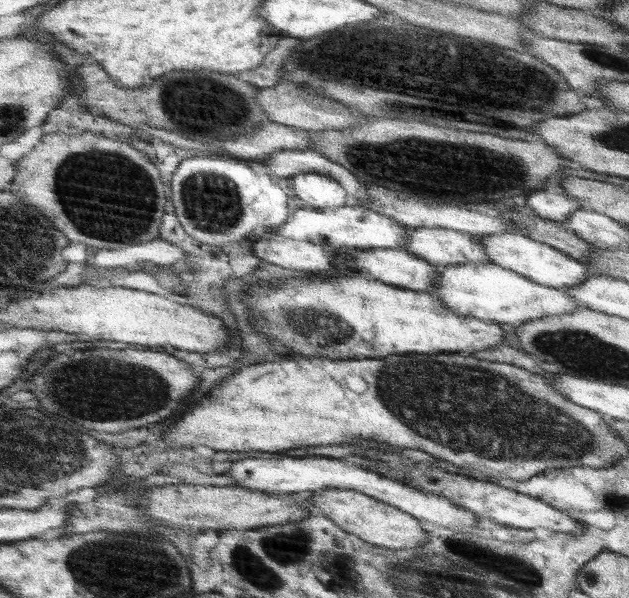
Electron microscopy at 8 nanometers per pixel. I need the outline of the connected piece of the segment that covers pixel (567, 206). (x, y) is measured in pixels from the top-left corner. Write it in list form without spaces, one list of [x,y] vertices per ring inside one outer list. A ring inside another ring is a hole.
[[[547,190],[537,191],[527,198],[527,204],[536,212],[538,217],[553,221],[564,222],[566,216],[583,209],[570,194],[552,194]]]

